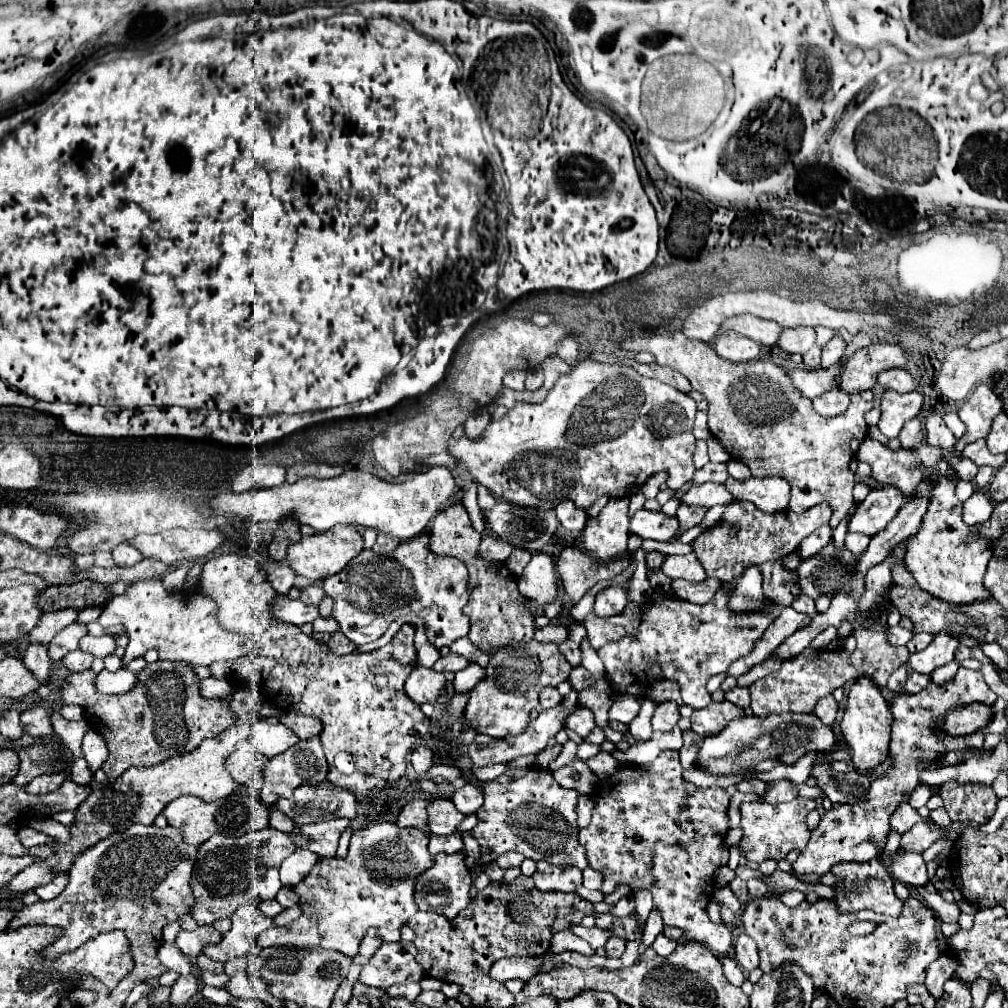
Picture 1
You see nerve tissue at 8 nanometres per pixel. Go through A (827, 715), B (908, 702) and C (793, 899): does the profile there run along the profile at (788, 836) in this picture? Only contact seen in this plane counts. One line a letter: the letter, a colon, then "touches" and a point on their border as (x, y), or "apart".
A: apart
B: touches (807, 841)
C: apart

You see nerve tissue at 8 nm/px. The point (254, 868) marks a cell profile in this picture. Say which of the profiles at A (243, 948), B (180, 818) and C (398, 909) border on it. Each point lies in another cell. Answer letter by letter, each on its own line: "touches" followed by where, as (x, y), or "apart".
A: touches (241, 906)
B: touches (229, 836)
C: touches (292, 841)

